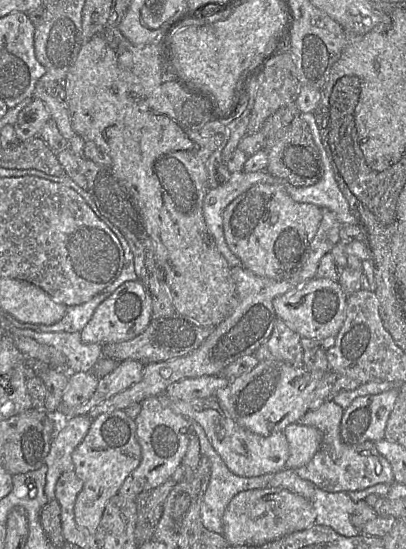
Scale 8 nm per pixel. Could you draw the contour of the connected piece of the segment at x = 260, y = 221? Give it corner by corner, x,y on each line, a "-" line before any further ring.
257,183
224,209
224,237
242,266
258,276
282,280
301,262
321,219
320,207
294,201
282,184

